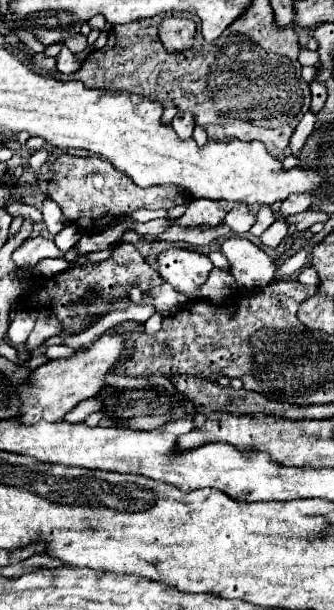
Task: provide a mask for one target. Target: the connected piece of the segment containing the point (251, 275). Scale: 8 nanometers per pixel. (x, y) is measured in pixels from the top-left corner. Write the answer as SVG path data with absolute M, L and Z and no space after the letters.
M226 239L222 243L222 253L230 261L232 275L236 277L240 289L262 291L274 281L276 265L274 261L248 239Z

